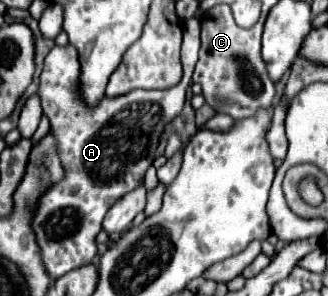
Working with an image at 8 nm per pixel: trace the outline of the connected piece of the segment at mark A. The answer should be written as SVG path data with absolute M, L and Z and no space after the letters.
M191 18L183 22L183 46L181 46L180 58L183 67L183 78L177 86L167 88L167 90L131 90L121 96L103 96L99 104L89 106L85 98L81 96L81 64L77 58L77 50L69 44L65 48L53 46L53 50L45 58L45 68L41 74L41 86L39 86L39 96L41 96L41 106L43 114L51 122L51 134L55 136L57 142L57 154L61 160L61 166L65 170L65 176L49 186L39 200L35 202L35 214L33 214L33 234L41 252L41 262L45 266L45 272L51 276L51 280L61 278L63 274L91 264L97 256L97 244L95 238L101 232L101 222L107 210L125 194L135 190L137 186L143 184L143 176L147 168L155 160L155 148L159 146L159 138L165 130L167 124L171 124L183 110L185 106L185 96L191 86L191 74L197 64L197 52L201 44L201 18Z

